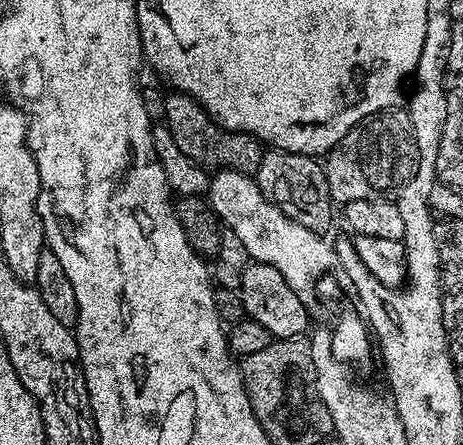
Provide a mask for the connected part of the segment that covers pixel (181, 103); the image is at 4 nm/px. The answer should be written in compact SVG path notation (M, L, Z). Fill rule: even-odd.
M169 93L165 99L164 126L169 128L171 137L175 137L175 145L191 157L201 167L210 172L238 171L244 175L254 176L259 169L263 154L263 144L254 135L242 131L229 131L221 127L212 117L198 105L190 95Z

